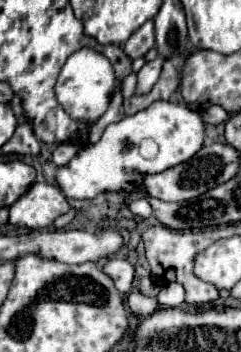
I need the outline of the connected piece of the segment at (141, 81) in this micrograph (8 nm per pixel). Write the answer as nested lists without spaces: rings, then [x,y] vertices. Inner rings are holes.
[[[161,57],[153,59],[153,61],[147,61],[143,65],[143,69],[137,73],[137,95],[147,95],[153,85],[157,83],[159,75],[161,75],[161,67],[163,67],[163,61]]]

